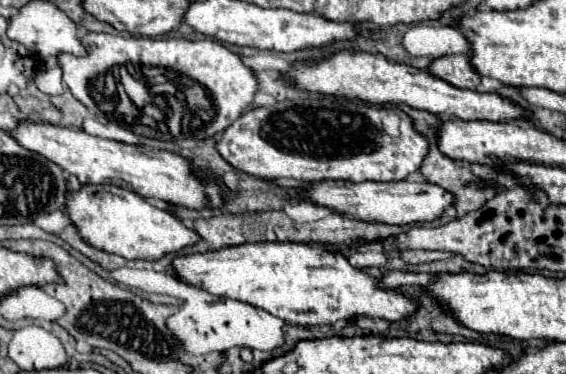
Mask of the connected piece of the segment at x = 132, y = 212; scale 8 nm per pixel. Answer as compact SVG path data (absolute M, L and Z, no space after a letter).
M88 184L82 186L80 192L68 192L66 210L70 212L70 220L90 246L128 260L140 258L154 262L200 240L200 236L192 228L184 226L176 214L152 206L140 194L124 190L120 186Z

